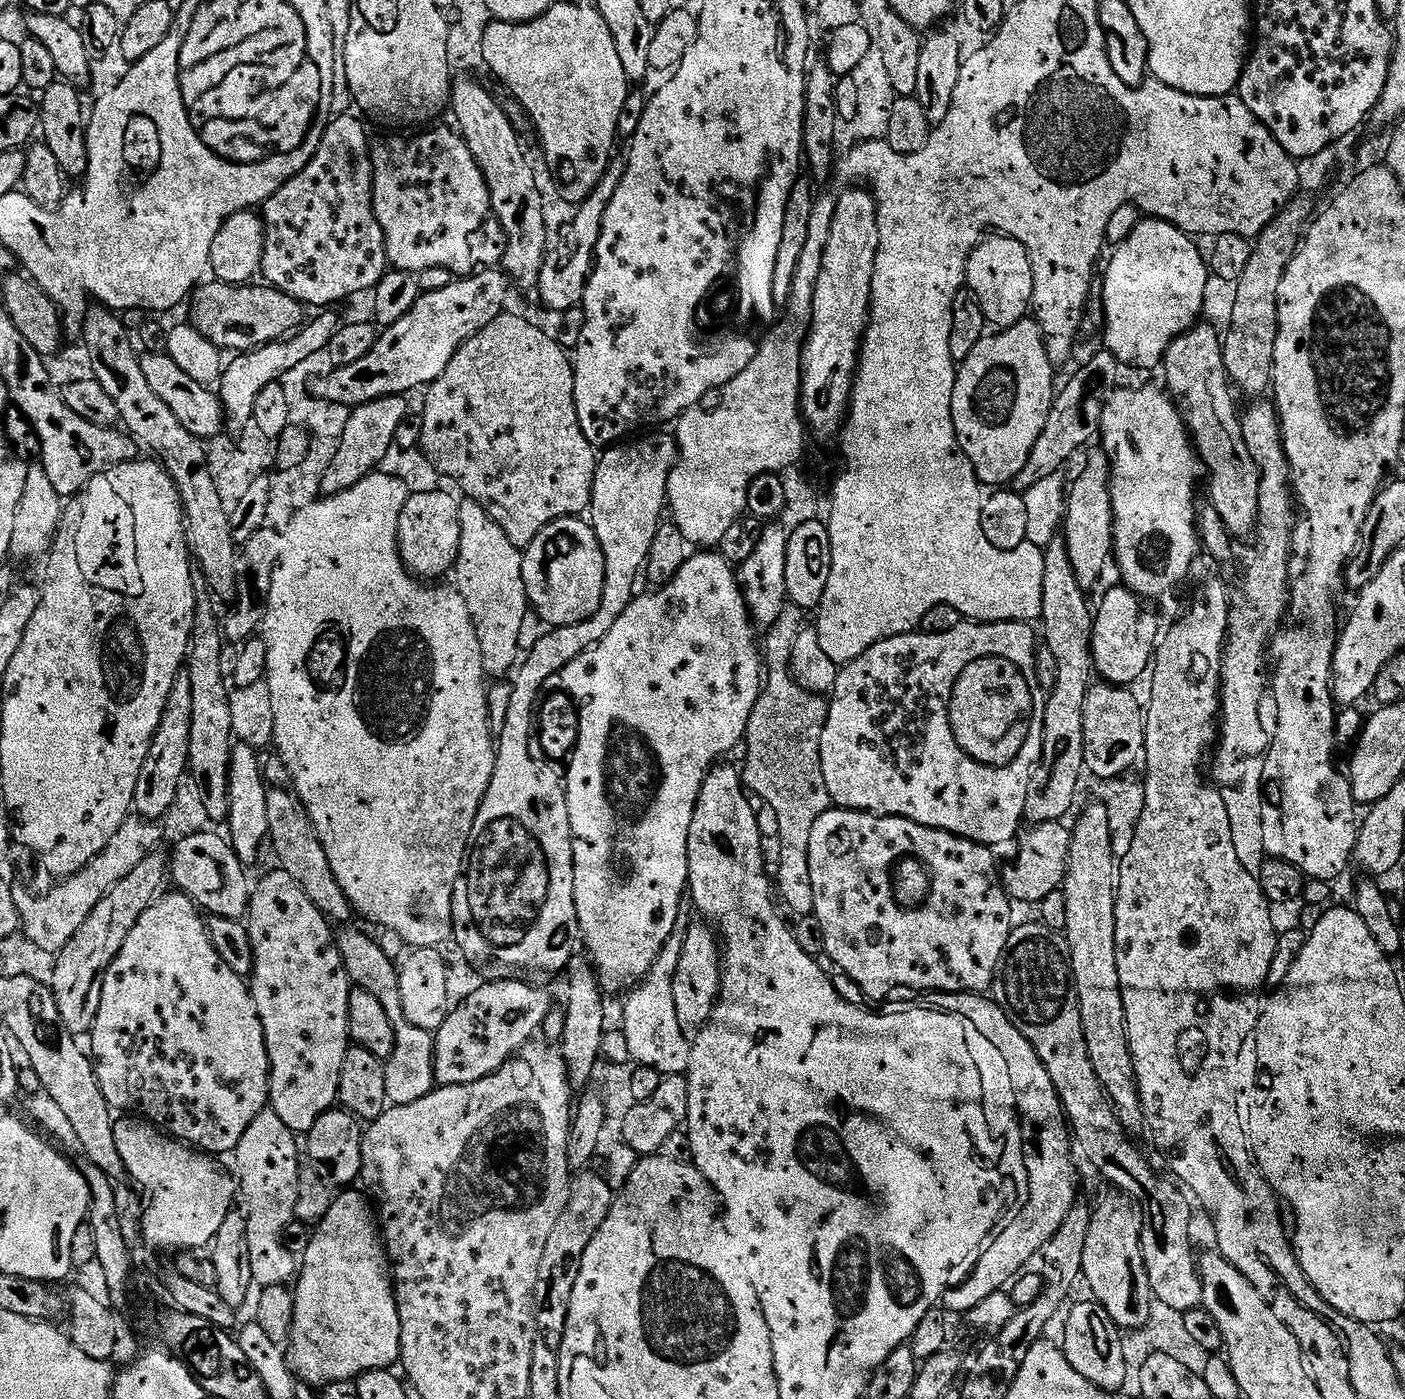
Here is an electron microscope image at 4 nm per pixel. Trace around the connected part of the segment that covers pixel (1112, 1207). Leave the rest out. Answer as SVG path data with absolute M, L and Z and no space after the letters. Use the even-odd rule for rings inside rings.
M1108 1190L1092 1208L1086 1250L1082 1254L1082 1276L1085 1281L1088 1279L1091 1295L1121 1330L1142 1328L1152 1312L1152 1287L1140 1245L1141 1223L1137 1205L1123 1192Z

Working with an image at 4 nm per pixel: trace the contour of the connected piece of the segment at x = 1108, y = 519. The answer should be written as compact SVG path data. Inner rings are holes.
M1096 450L1088 456L1088 461L1084 464L1084 469L1076 476L1076 481L1071 481L1070 487L1066 492L1066 499L1062 505L1062 539L1067 548L1067 558L1071 564L1071 570L1075 574L1081 588L1090 590L1100 578L1106 560L1112 554L1112 499L1108 482L1110 479L1110 469L1108 458L1103 451Z

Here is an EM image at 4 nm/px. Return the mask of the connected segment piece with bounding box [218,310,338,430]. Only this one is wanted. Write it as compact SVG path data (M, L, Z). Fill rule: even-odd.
M324 310L316 317L309 319L295 334L276 340L272 344L264 344L260 348L253 348L251 352L242 352L231 357L232 361L223 365L218 381L218 395L220 406L226 417L229 429L241 430L252 420L252 407L254 398L266 386L277 383L287 372L292 372L300 362L303 362L310 354L318 354L325 351L330 338L336 333L338 319L332 310Z

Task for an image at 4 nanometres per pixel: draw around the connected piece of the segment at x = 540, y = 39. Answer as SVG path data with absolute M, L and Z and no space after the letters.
M553 3L551 8L545 10L541 16L528 21L526 24L508 24L505 20L492 22L484 32L481 42L480 55L484 57L486 68L493 73L501 82L516 96L528 112L531 127L540 135L538 148L543 153L545 162L553 174L553 182L557 186L558 194L567 202L579 205L596 188L596 184L609 171L608 155L612 152L612 143L618 140L616 123L619 111L626 102L630 93L630 81L628 75L622 70L622 62L618 59L618 50L614 50L614 38L610 38L610 26L606 26L606 18L591 3L588 4L560 4Z

